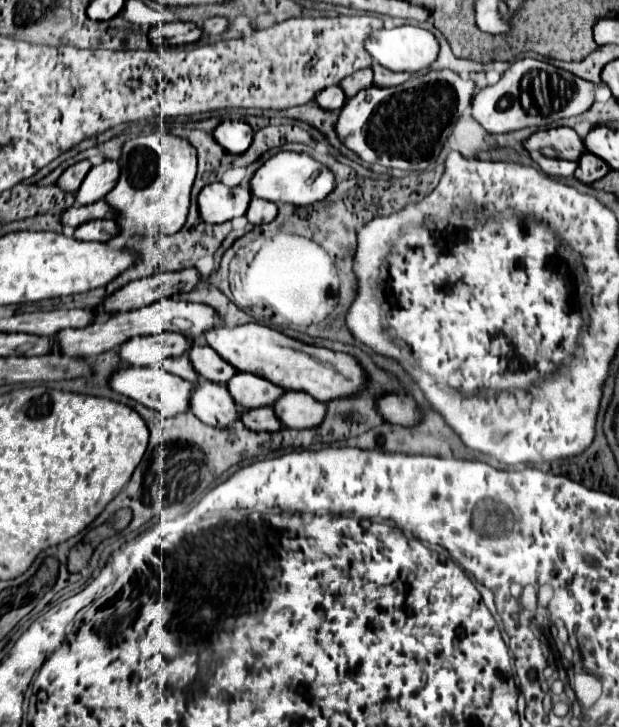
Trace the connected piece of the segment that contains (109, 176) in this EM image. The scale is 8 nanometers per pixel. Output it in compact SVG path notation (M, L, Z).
M104 160L102 164L94 166L88 172L88 176L84 178L84 182L76 194L76 202L92 204L96 200L102 200L116 186L118 174L120 174L120 166L116 160Z

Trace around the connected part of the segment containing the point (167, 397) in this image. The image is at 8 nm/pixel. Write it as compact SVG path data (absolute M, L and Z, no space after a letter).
M120 366L116 372L110 374L108 386L118 394L124 394L148 408L158 410L162 418L170 418L188 410L188 398L194 388L192 382L168 374L164 368L136 368L136 366Z

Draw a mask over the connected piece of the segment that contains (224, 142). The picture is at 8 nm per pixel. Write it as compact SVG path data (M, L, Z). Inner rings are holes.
M226 120L214 130L214 138L228 152L242 154L250 148L250 142L254 138L254 130L250 128L250 124L246 124L242 120Z

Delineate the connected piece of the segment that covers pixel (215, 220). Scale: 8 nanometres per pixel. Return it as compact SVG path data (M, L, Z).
M214 182L206 186L198 196L198 206L202 220L208 224L222 224L226 220L244 216L252 200L250 188L244 186L226 186L222 182Z

